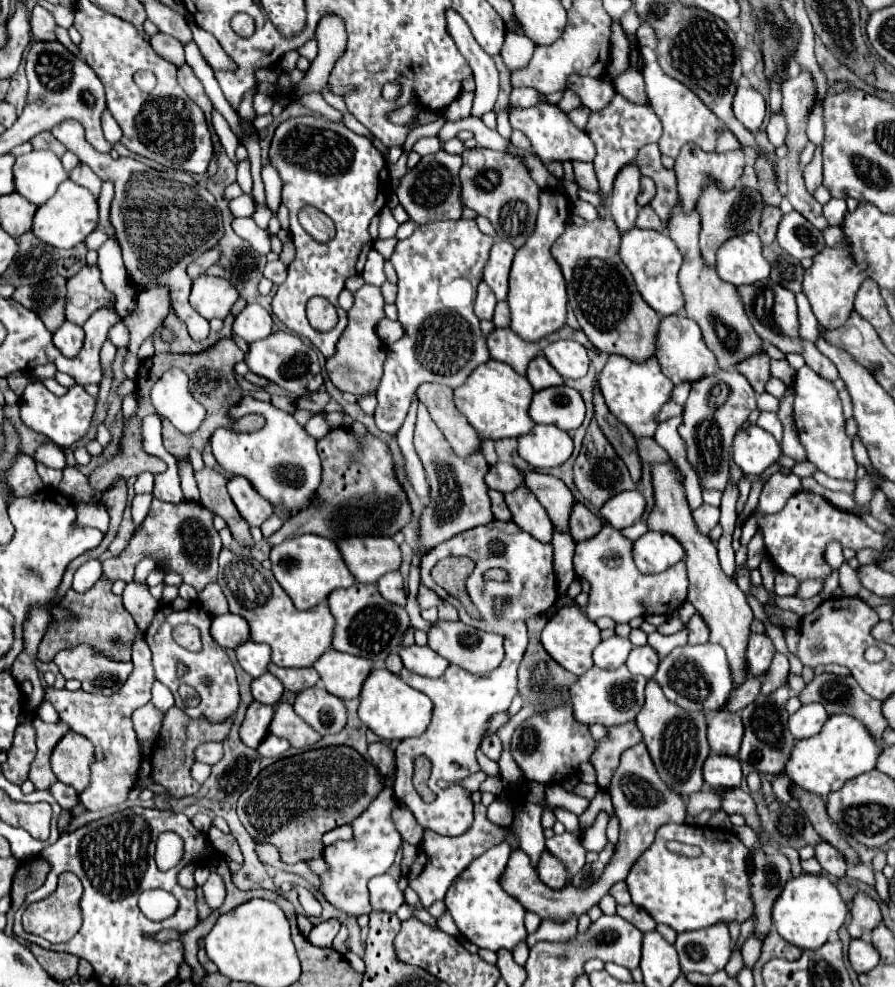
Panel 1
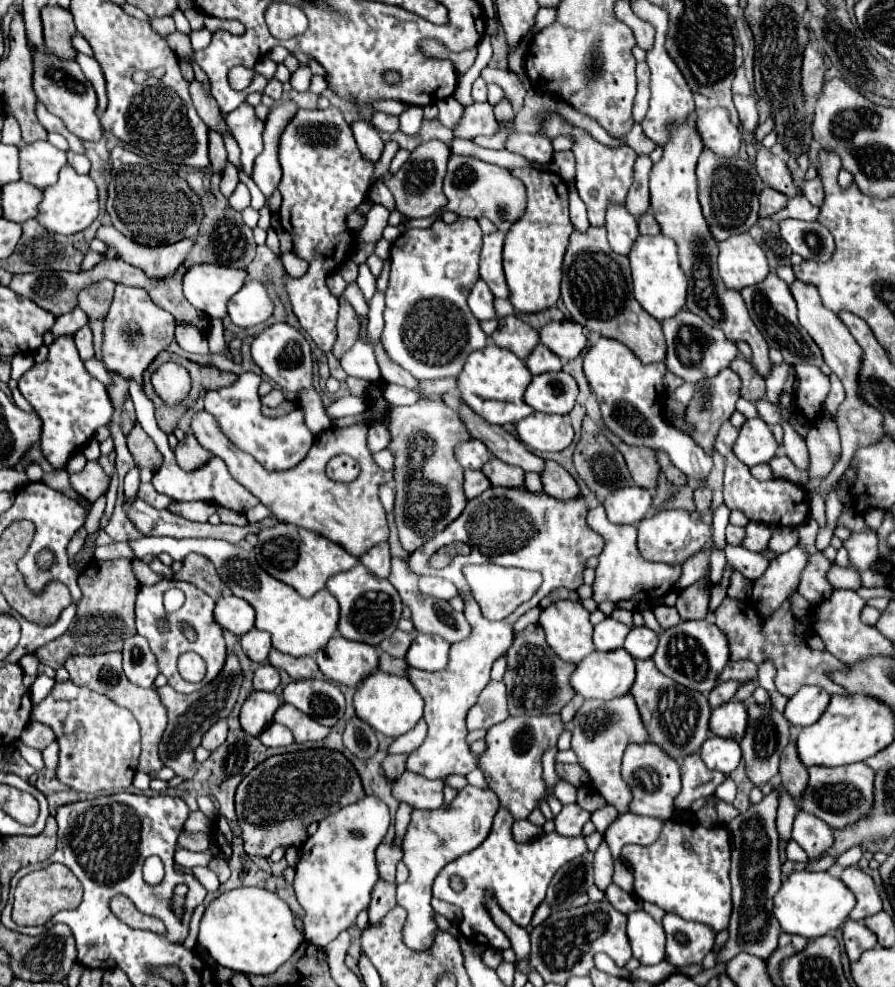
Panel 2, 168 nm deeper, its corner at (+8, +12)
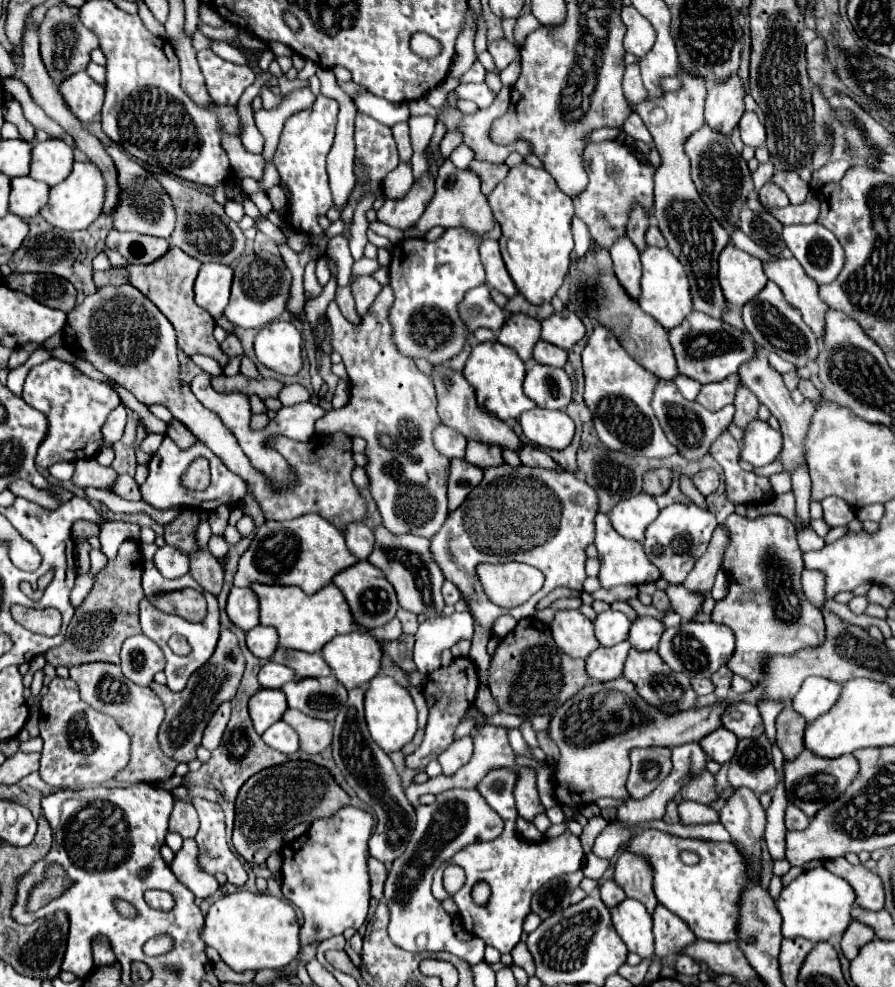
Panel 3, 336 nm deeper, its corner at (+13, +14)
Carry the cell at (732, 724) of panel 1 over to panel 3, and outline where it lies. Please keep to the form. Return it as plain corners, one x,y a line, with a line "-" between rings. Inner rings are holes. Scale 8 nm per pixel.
748,702
728,704
720,720
722,720
722,726
734,732
738,738
756,738
764,732
764,724
758,708

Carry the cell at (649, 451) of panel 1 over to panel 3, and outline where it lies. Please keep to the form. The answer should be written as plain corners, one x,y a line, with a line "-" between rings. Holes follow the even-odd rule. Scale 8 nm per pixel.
680,476
680,490
682,494
686,494
696,506
704,506
704,496
694,488
692,480
688,476

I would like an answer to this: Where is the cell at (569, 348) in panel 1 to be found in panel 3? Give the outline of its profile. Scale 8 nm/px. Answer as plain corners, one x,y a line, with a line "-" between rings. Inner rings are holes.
554,312
546,320
542,320
542,340
548,344
554,344
558,348
570,350
578,340
582,340
586,334
582,320
570,312

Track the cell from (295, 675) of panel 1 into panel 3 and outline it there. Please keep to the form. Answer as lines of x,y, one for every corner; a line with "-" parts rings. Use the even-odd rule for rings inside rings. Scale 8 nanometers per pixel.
278,646
272,660
292,668
298,678
318,678
318,676
332,674
320,654
310,654
310,652
302,652
302,650
286,650
286,648

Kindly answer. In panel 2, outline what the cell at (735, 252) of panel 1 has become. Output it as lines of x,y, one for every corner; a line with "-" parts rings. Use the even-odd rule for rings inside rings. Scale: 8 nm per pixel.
747,232
735,234
719,242
719,246
719,276
731,290
741,292
747,286
755,286
771,272
765,252

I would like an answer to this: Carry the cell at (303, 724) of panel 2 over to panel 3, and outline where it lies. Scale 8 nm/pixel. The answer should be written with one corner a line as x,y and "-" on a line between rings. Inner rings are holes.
288,708
282,720
300,736
300,748
304,752
322,752
332,742
332,726
324,720
316,720
302,712

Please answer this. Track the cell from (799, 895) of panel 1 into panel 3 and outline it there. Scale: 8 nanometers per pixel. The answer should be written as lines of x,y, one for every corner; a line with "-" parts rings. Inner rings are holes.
814,868
798,878
794,878
788,886
782,888
776,906
782,914
782,934
786,938
804,936
812,942
828,940
830,936
842,934
850,924
850,910
854,904
854,892
852,886
842,880
840,876
828,872
826,868

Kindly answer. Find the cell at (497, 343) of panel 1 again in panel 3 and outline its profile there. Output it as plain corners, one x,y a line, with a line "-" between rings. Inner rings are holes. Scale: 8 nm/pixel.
510,314
498,332
498,340
516,350
516,354
526,362
532,358
532,348
540,340
540,322
526,314

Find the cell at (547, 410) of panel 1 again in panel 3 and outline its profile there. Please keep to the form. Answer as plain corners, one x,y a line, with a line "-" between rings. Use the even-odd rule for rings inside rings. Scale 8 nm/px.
534,364
526,374
524,394
540,408
564,410
572,398
572,382
562,368

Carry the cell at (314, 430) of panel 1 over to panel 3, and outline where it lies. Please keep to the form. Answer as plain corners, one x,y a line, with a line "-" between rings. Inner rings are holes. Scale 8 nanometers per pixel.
276,320
264,326
254,340
256,358
280,376
296,376
302,370
302,338
292,322

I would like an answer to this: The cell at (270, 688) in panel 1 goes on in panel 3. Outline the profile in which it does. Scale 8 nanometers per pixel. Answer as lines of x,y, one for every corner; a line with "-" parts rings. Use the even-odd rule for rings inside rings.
266,662
262,668
260,668
260,674
258,674
258,680
260,680
260,686
262,688
282,688
282,684
286,682
292,682
296,678
296,674
282,666
282,664
276,664
276,662

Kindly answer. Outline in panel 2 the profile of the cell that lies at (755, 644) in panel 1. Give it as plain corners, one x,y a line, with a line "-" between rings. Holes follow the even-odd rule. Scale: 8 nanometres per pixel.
733,660
727,662
725,670
719,676
721,682
725,682
725,680
737,680
739,684
751,682
755,678
757,678
757,666
753,666
753,662
733,662

